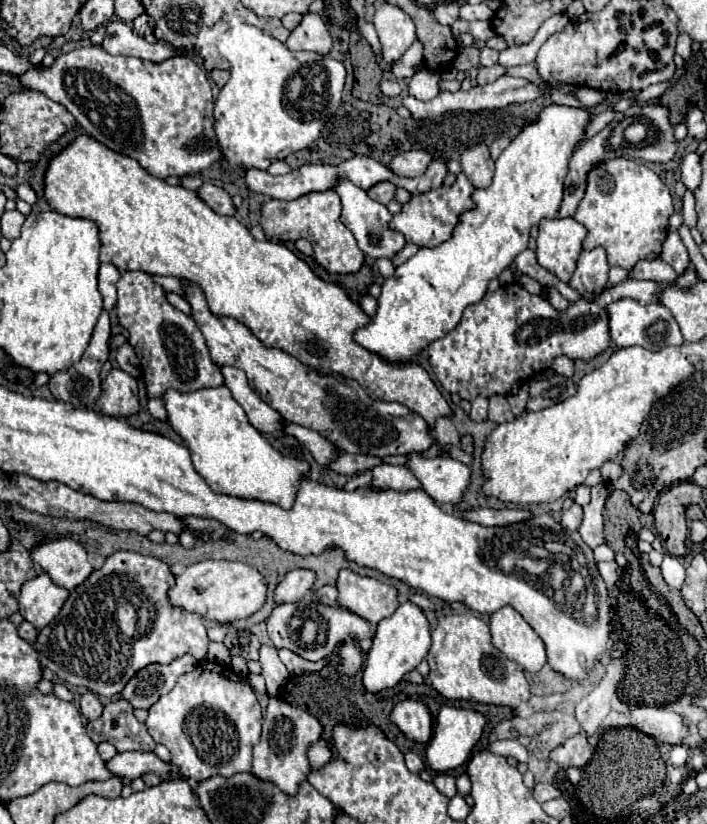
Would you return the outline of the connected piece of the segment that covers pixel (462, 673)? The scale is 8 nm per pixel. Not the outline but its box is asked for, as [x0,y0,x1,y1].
[426,612,530,708]

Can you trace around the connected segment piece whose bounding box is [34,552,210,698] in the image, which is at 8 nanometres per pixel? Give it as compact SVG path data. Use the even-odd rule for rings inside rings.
M116 552L106 558L100 570L94 570L90 578L70 592L64 602L58 618L40 630L34 648L40 654L44 668L50 668L60 680L72 686L86 686L90 692L96 692L104 698L118 696L128 680L148 664L170 664L172 660L192 654L198 660L204 660L208 654L208 636L202 624L202 618L168 604L168 588L172 588L174 576L158 558L142 556L136 552Z

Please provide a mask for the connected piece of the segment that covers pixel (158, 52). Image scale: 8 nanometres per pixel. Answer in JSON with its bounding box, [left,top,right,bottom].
[100,20,176,62]

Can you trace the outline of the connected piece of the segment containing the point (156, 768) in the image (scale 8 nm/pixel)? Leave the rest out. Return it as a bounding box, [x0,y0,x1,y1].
[106,752,178,778]

